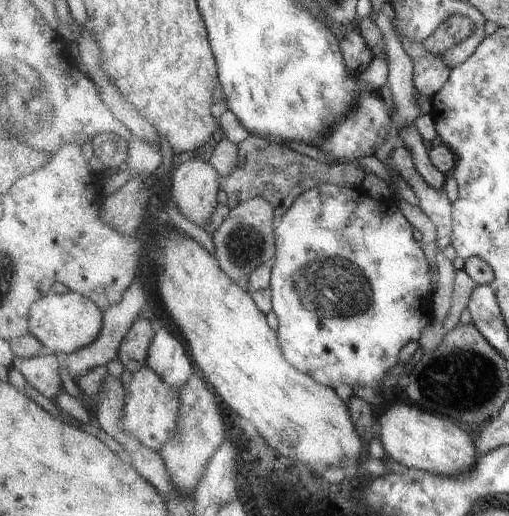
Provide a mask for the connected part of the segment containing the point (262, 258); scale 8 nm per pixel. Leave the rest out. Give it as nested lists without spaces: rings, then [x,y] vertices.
[[[262,196],[240,202],[235,208],[231,208],[226,221],[213,233],[212,240],[215,244],[214,254],[219,259],[221,268],[233,280],[242,281],[242,277],[250,275],[261,265],[273,262],[277,222],[275,207]]]

